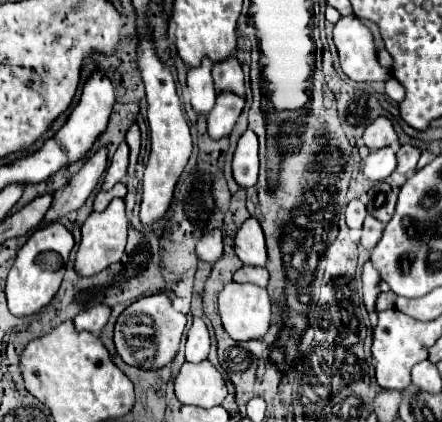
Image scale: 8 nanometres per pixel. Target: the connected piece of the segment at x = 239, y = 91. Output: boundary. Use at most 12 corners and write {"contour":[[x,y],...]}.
{"contour":[[235,57],[213,67],[217,95],[247,97],[243,71]]}

